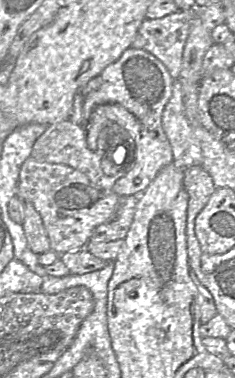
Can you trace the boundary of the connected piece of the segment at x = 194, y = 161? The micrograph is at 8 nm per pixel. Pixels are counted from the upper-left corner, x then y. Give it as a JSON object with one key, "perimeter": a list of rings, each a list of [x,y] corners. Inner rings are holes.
{"perimeter":[[[179,79],[174,80],[172,96],[164,108],[162,127],[172,147],[174,165],[183,169],[202,165],[201,144],[186,118]]]}

